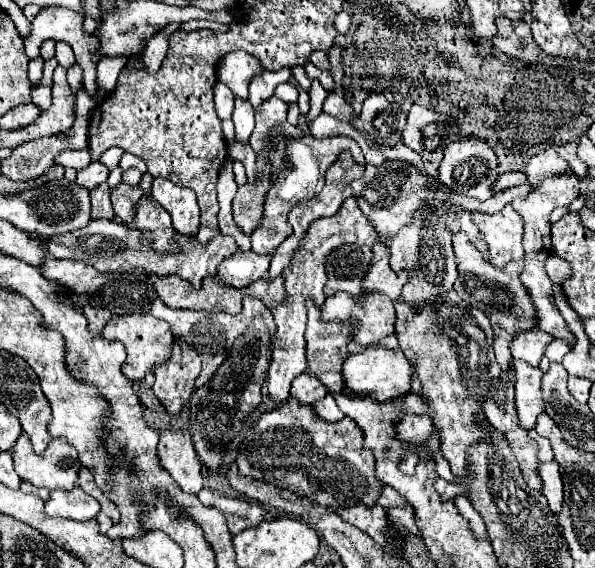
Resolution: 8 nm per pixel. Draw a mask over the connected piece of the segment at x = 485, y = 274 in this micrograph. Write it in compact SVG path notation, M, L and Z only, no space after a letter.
M458 232L452 238L452 242L454 242L454 254L456 254L456 266L458 266L458 278L454 282L454 290L458 292L460 298L464 298L466 302L470 302L472 306L476 306L488 316L494 330L492 348L494 348L496 360L502 368L506 368L512 362L512 356L510 356L512 338L518 332L530 330L536 326L532 300L528 296L528 290L522 286L518 278L522 270L522 260L506 264L504 268L496 268L490 262L484 262L484 258L480 258L480 252L474 250L474 246L468 242L468 238L462 232Z

